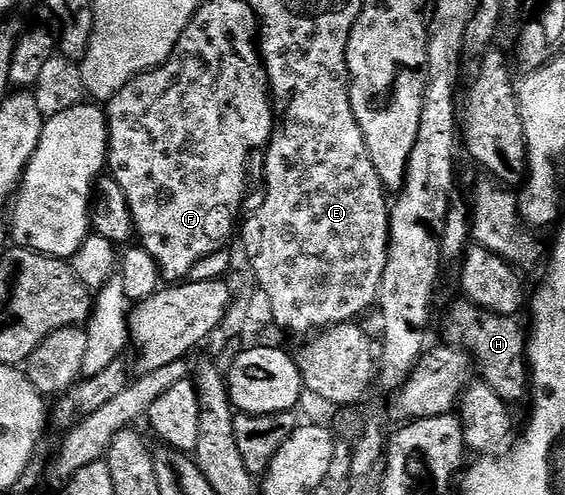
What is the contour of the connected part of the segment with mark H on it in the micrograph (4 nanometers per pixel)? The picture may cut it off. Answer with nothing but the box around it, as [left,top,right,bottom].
[442,298,530,404]

